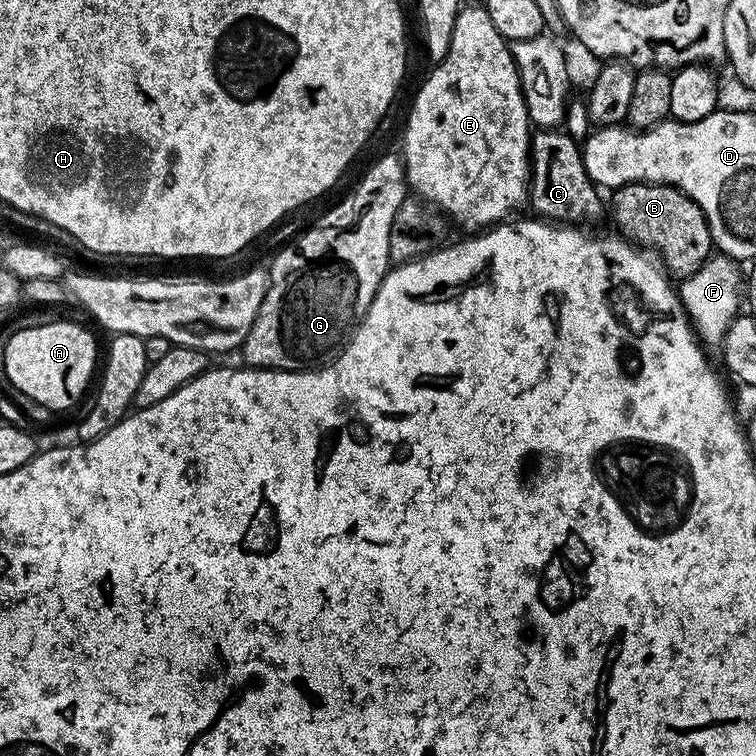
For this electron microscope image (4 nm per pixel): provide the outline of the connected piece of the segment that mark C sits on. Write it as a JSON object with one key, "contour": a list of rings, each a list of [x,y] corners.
{"contour":[[[536,130],[530,136],[530,183],[528,185],[528,198],[530,201],[530,208],[537,212],[539,219],[544,222],[559,222],[564,226],[588,226],[591,220],[605,219],[606,216],[606,200],[602,197],[601,189],[598,185],[589,178],[586,174],[586,166],[584,165],[584,154],[581,145],[573,140],[564,130]]]}

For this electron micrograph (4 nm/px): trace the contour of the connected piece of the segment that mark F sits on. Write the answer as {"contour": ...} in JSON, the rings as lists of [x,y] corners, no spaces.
{"contour":[[[723,254],[713,255],[693,276],[681,279],[678,284],[678,302],[683,306],[687,319],[694,329],[695,335],[705,345],[719,345],[728,332],[729,326],[738,315],[738,309],[742,304],[742,272],[739,272],[737,265]]]}

